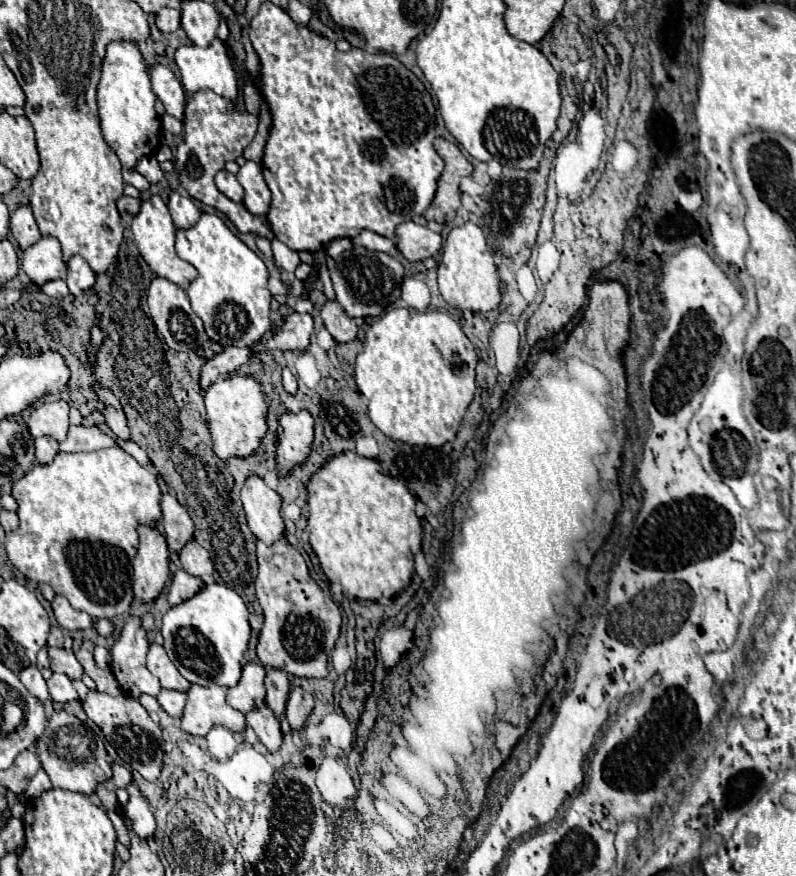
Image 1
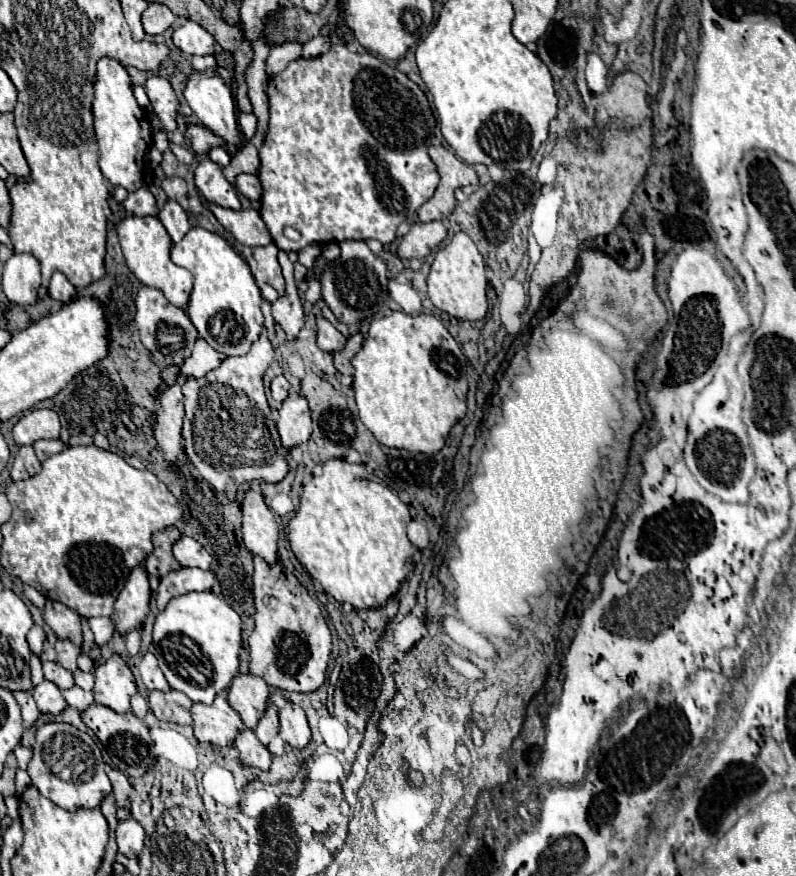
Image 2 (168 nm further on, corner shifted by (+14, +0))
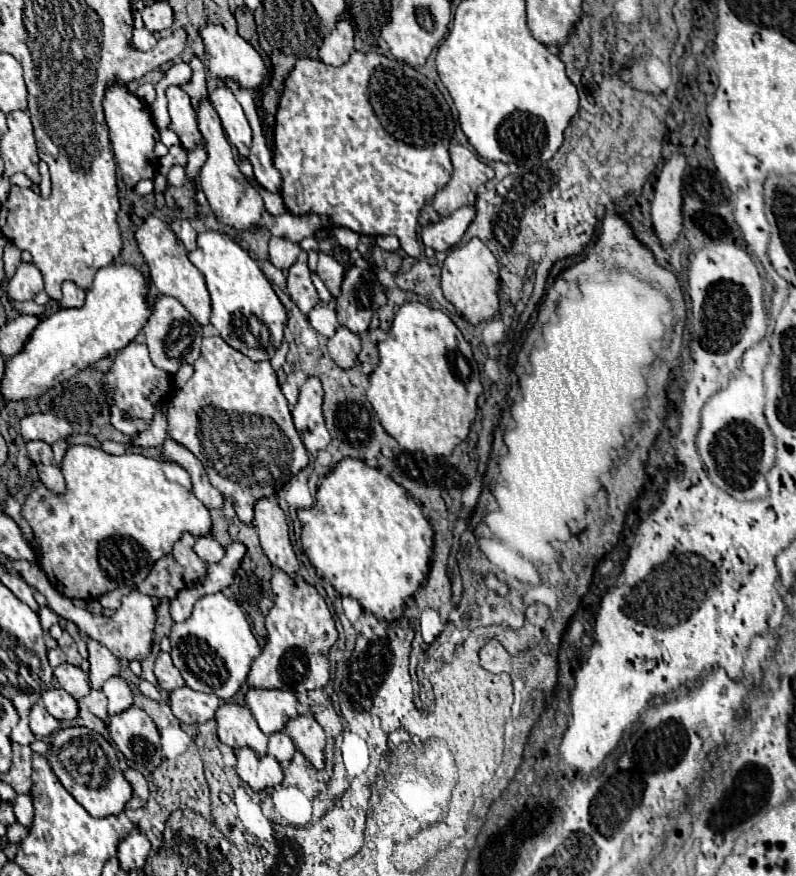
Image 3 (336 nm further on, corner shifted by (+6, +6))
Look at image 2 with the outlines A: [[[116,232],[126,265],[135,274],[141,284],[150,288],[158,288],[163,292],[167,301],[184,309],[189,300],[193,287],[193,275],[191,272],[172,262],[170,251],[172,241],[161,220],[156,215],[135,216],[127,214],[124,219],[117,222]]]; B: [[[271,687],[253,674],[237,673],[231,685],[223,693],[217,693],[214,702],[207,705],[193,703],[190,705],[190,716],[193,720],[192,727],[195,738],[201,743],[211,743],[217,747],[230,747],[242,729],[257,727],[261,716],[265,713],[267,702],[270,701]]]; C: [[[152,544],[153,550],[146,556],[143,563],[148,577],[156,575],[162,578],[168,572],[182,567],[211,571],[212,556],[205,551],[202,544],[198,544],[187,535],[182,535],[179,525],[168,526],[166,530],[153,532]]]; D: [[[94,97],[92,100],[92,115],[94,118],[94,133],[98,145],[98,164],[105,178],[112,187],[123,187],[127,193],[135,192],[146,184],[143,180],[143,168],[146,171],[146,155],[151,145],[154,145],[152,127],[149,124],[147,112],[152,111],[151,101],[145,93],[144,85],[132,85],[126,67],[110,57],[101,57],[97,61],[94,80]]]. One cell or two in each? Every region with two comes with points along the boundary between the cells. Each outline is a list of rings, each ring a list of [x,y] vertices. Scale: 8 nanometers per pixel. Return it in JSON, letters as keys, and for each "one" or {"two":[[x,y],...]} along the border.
{"A":"one","B":{"two":[[224,693],[226,701],[238,713],[246,726]]},"C":{"two":[[181,534],[171,547],[172,555],[181,567]]},"D":{"two":[[134,85],[131,89],[134,99],[146,112]]}}

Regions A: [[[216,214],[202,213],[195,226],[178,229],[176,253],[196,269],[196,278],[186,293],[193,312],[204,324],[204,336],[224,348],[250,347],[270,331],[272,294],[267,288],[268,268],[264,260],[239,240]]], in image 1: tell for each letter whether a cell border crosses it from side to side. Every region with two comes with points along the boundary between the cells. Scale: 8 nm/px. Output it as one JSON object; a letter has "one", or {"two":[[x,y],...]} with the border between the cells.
{"A":"one"}

